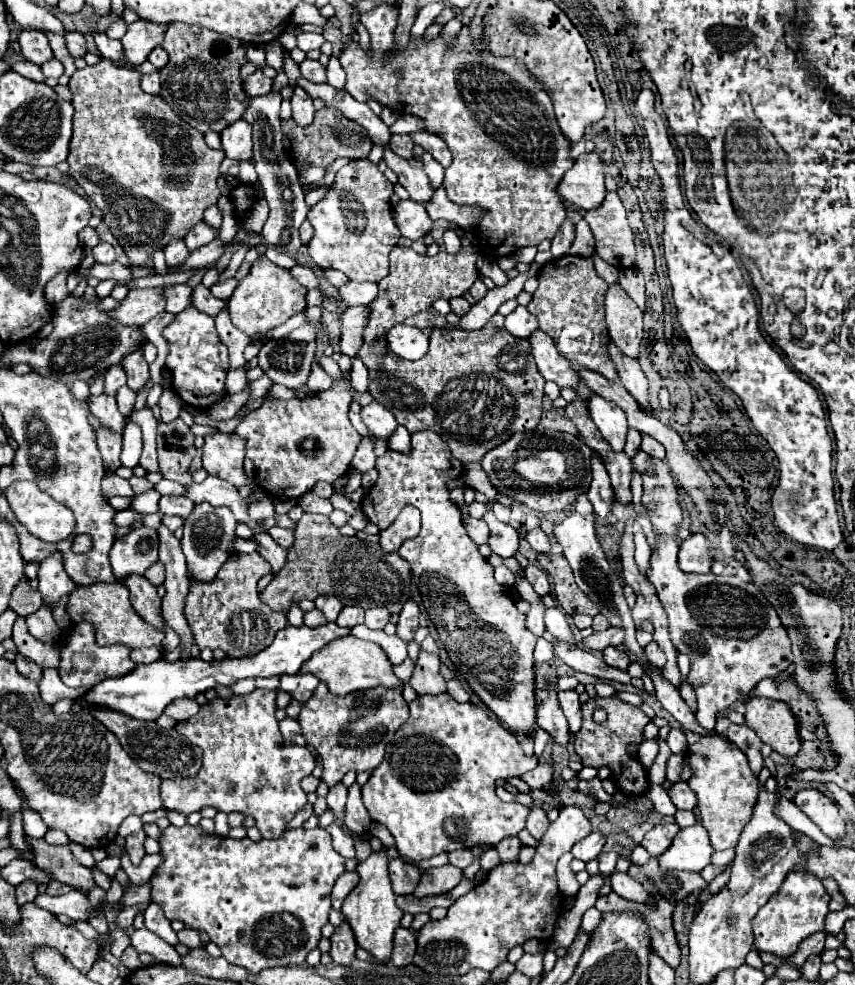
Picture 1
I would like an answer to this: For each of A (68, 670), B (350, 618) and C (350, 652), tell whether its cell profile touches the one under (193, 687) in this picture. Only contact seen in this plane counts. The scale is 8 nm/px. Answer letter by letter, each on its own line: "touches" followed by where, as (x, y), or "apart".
A: touches (115, 677)
B: touches (341, 626)
C: touches (320, 648)

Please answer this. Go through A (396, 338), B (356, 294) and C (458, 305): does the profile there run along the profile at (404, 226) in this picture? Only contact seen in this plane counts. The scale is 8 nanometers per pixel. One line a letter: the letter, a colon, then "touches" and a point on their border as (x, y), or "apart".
A: apart
B: apart
C: apart

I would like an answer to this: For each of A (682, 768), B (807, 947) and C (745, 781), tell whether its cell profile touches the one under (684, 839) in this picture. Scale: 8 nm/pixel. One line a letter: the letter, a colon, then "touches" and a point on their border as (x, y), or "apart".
A: apart
B: apart
C: touches (708, 835)

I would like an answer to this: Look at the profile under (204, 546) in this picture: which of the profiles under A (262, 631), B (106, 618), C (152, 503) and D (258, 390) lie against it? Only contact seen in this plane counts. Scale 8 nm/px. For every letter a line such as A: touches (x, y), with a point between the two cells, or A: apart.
A: touches (216, 573)
B: apart
C: apart
D: apart

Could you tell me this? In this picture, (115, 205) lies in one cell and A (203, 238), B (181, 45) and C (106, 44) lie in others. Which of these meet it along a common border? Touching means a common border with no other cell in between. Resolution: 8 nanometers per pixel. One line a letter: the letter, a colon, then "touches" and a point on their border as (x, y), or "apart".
A: touches (192, 227)
B: touches (179, 116)
C: touches (112, 61)

